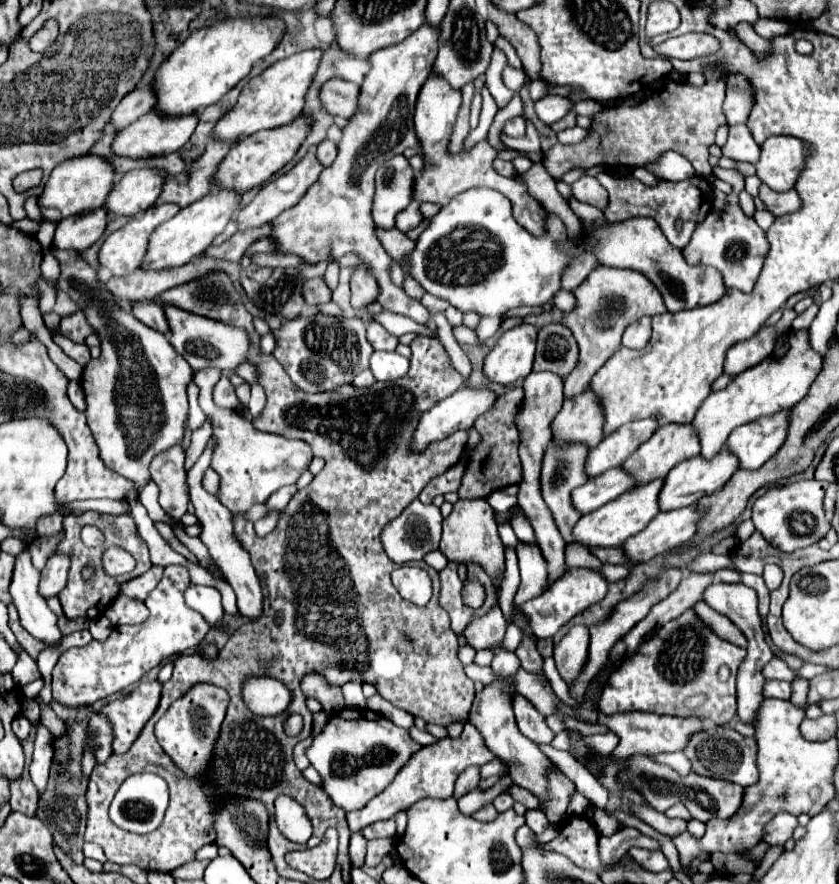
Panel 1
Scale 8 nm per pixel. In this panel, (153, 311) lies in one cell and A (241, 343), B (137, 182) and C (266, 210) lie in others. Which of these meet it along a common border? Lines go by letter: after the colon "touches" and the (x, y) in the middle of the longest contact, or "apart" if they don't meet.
A: touches (166, 320)
B: apart
C: apart

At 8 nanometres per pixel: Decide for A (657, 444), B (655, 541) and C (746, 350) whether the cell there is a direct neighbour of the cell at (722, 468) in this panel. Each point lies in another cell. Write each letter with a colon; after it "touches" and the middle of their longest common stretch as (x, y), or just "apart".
A: touches (680, 461)
B: touches (679, 508)
C: apart

